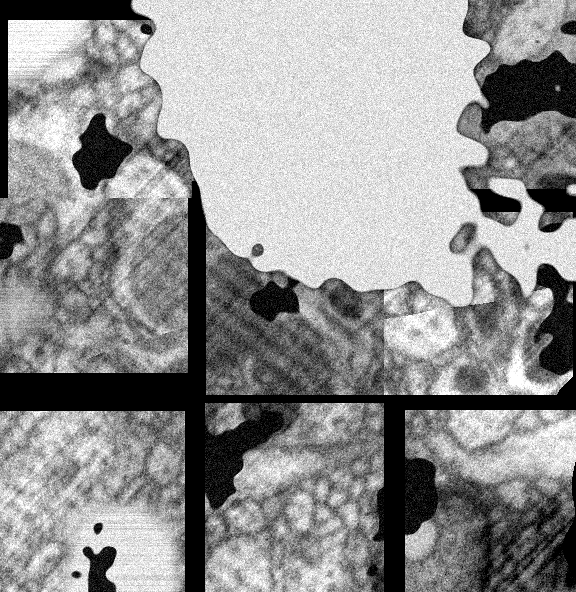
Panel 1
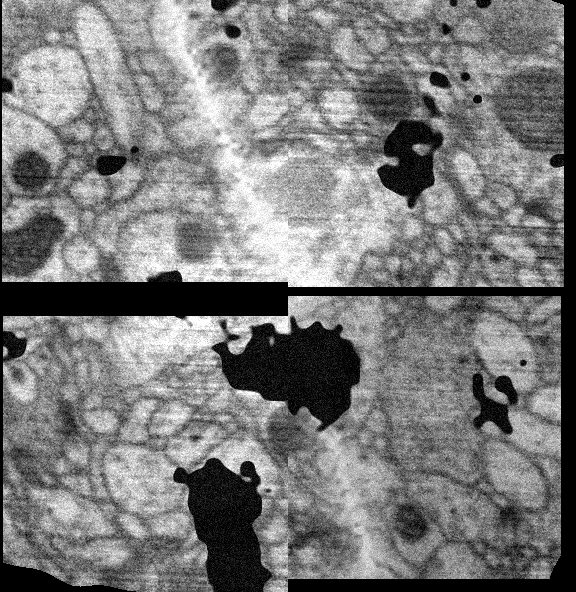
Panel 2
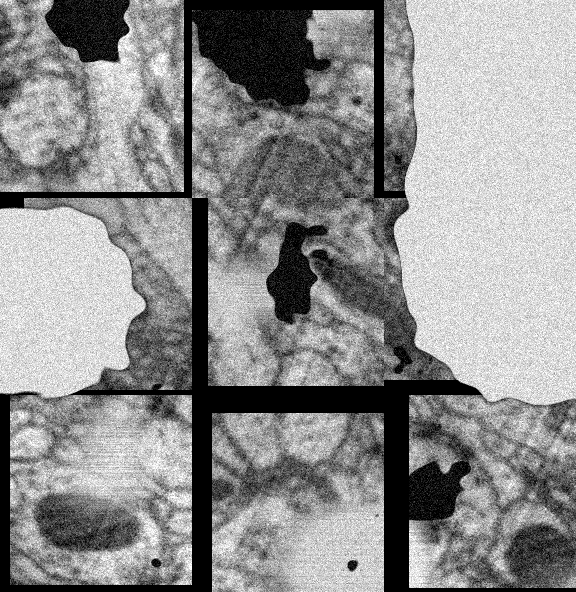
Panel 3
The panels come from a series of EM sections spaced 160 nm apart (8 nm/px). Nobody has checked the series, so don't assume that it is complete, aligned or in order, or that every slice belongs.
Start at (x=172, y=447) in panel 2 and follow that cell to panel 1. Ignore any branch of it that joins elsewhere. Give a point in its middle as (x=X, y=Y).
(x=419, y=376)

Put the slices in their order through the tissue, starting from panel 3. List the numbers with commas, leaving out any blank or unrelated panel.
3, 1, 2

